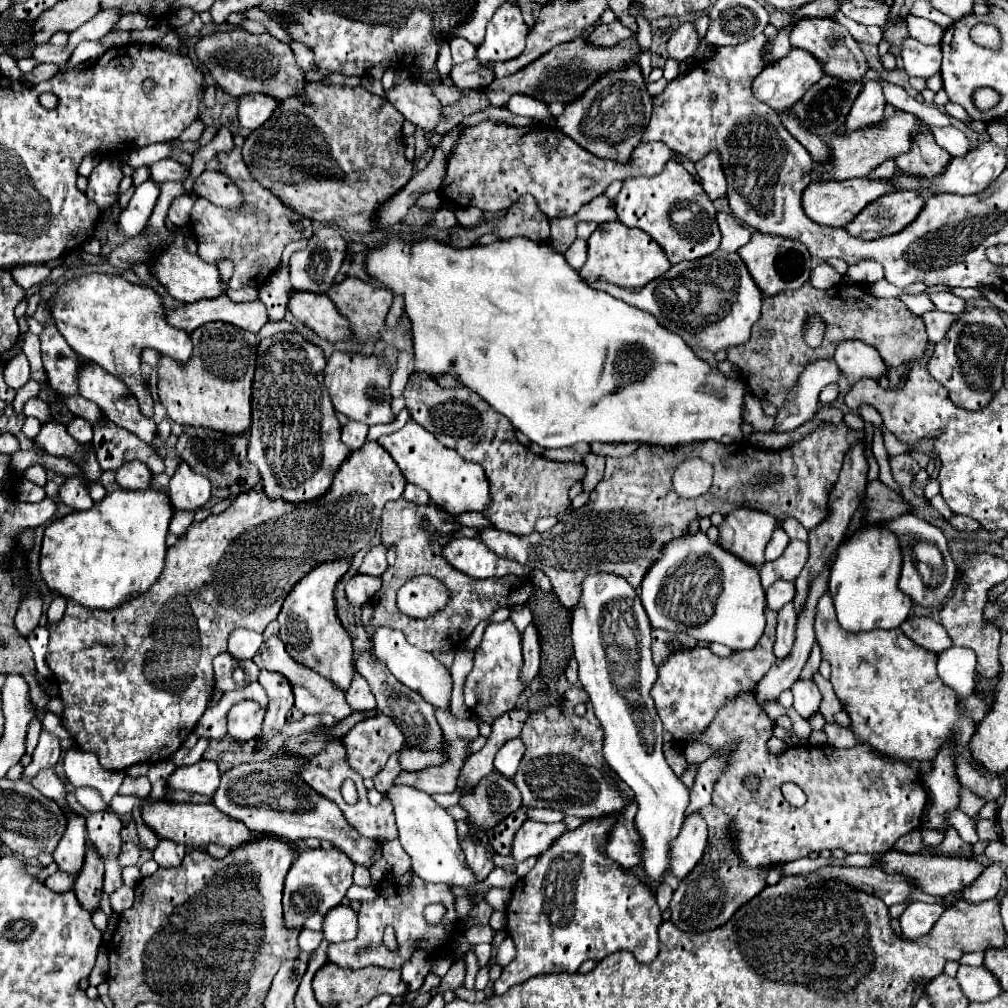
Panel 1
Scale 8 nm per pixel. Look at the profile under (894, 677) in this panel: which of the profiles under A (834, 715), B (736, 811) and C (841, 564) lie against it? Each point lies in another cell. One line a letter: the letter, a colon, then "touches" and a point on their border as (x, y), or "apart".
A: touches (839, 701)
B: touches (870, 747)
C: touches (853, 631)

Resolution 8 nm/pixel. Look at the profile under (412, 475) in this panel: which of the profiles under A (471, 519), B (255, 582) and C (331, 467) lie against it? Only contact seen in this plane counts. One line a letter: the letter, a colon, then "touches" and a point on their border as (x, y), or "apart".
A: touches (467, 511)
B: touches (392, 459)
C: apart

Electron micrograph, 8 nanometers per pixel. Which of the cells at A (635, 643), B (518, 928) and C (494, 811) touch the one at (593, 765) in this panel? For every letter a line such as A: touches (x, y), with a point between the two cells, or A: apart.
A: touches (603, 743)
B: touches (600, 815)
C: touches (517, 790)

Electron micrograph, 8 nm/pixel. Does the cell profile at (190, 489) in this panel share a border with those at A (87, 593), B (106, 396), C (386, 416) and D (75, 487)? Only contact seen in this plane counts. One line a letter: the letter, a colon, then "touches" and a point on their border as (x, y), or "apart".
A: touches (170, 501)
B: apart
C: apart
D: apart

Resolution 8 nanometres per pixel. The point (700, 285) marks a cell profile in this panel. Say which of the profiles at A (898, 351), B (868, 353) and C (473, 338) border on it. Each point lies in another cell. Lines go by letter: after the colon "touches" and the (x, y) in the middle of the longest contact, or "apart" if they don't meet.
A: touches (751, 328)
B: apart
C: touches (620, 299)

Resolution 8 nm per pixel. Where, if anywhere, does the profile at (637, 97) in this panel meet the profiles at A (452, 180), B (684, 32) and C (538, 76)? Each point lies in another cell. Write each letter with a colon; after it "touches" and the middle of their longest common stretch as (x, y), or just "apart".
A: touches (590, 151)
B: apart
C: touches (599, 78)

